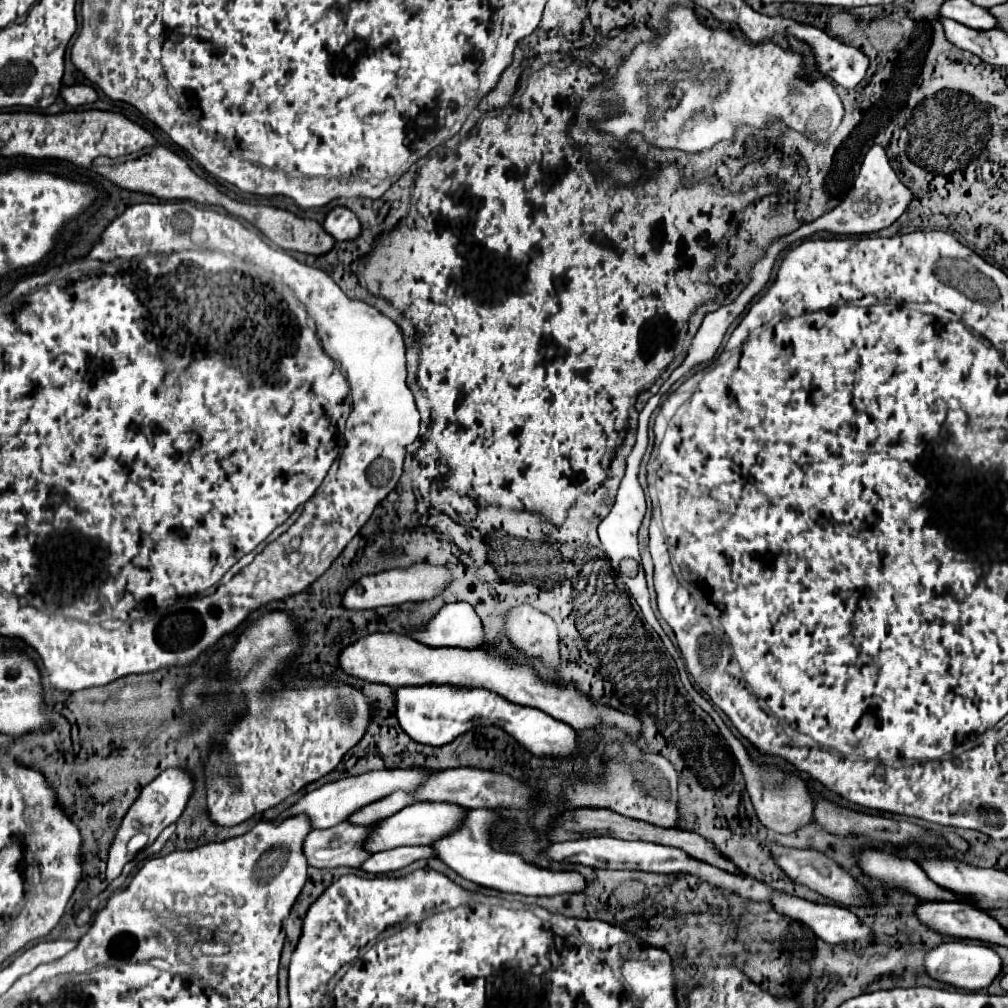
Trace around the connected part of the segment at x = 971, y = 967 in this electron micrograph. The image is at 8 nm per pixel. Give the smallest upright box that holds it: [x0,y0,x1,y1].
[926,941,1002,991]

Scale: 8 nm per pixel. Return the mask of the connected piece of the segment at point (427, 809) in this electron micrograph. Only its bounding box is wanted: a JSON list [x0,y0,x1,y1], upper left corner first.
[362,803,462,853]

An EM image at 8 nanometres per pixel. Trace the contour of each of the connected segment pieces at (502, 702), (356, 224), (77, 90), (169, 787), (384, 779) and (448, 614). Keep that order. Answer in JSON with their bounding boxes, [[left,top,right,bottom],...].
[[396,687,576,757],[324,207,362,241],[62,85,98,107],[106,769,192,883],[272,767,430,829],[412,603,484,649]]

